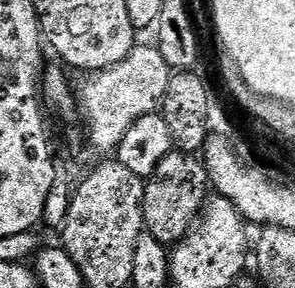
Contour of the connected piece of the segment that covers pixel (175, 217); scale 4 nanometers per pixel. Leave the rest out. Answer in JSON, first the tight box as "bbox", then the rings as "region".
{"bbox":[144,151,209,247],"region":[[[185,151],[168,153],[153,176],[148,178],[145,187],[144,224],[147,232],[166,247],[172,247],[185,238],[185,234],[198,220],[206,200],[205,189],[209,185],[209,174],[206,173],[204,164],[193,157],[196,156]]]}

